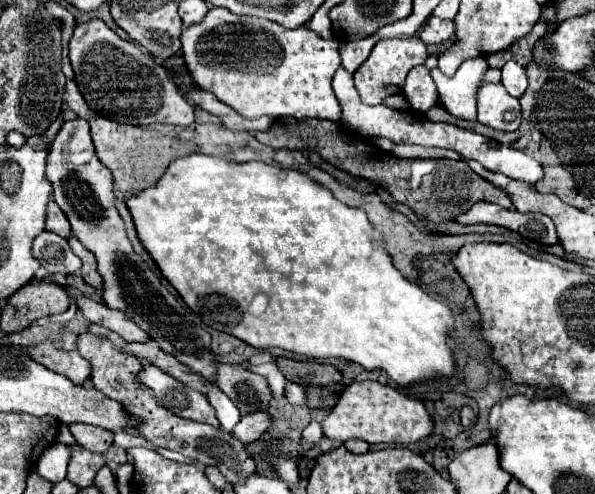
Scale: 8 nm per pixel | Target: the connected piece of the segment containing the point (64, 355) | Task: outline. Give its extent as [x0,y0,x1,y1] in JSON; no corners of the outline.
[28,340,92,386]

